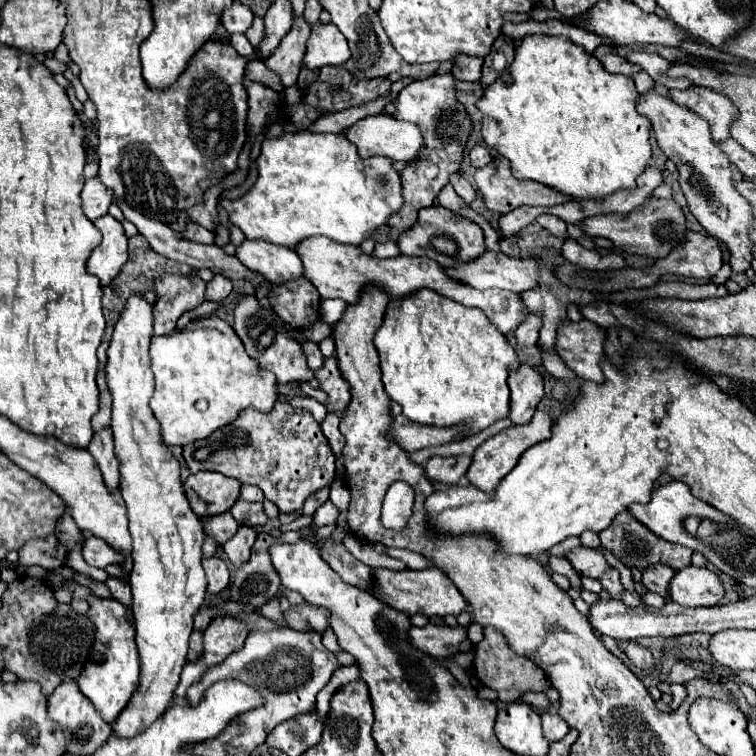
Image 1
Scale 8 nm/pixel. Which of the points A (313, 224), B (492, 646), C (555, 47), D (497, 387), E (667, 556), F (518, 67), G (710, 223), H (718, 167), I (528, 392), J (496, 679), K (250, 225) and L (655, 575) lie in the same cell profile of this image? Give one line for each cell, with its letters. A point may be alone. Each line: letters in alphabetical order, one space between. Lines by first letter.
A K
B J
C F
D
E
G H
I
L

